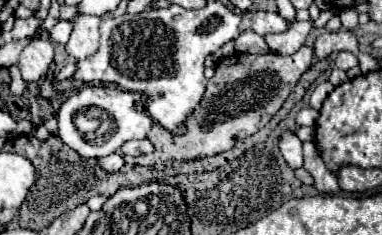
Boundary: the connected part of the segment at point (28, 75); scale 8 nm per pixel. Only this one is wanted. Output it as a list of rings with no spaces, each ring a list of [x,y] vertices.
[[[35,39],[25,45],[19,57],[19,69],[23,81],[39,81],[45,77],[53,63],[53,43],[49,39]]]

